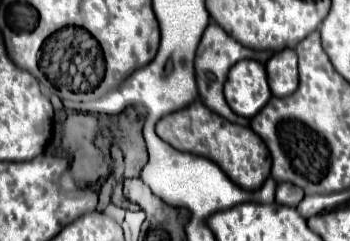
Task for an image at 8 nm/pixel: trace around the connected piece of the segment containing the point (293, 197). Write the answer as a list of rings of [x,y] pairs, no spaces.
[[[279,183],[279,185],[277,185],[275,201],[277,201],[279,205],[295,207],[303,197],[305,197],[305,193],[303,193],[303,189],[299,189],[297,185],[291,185],[291,183]]]

